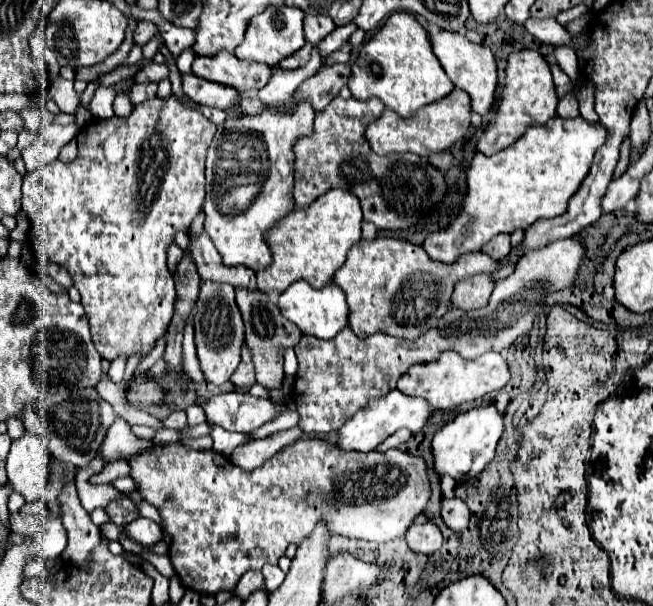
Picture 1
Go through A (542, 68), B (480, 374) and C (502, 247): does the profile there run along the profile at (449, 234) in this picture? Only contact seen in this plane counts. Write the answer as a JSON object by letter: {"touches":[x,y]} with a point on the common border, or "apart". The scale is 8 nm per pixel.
{"A":{"touches":[518,139]},"B":"apart","C":{"touches":[493,238]}}

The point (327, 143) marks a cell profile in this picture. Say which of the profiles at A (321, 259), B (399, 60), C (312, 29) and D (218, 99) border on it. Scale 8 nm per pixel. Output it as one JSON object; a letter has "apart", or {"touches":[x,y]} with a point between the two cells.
{"A":{"touches":[343,189]},"B":{"touches":[369,98]},"C":"apart","D":"apart"}

